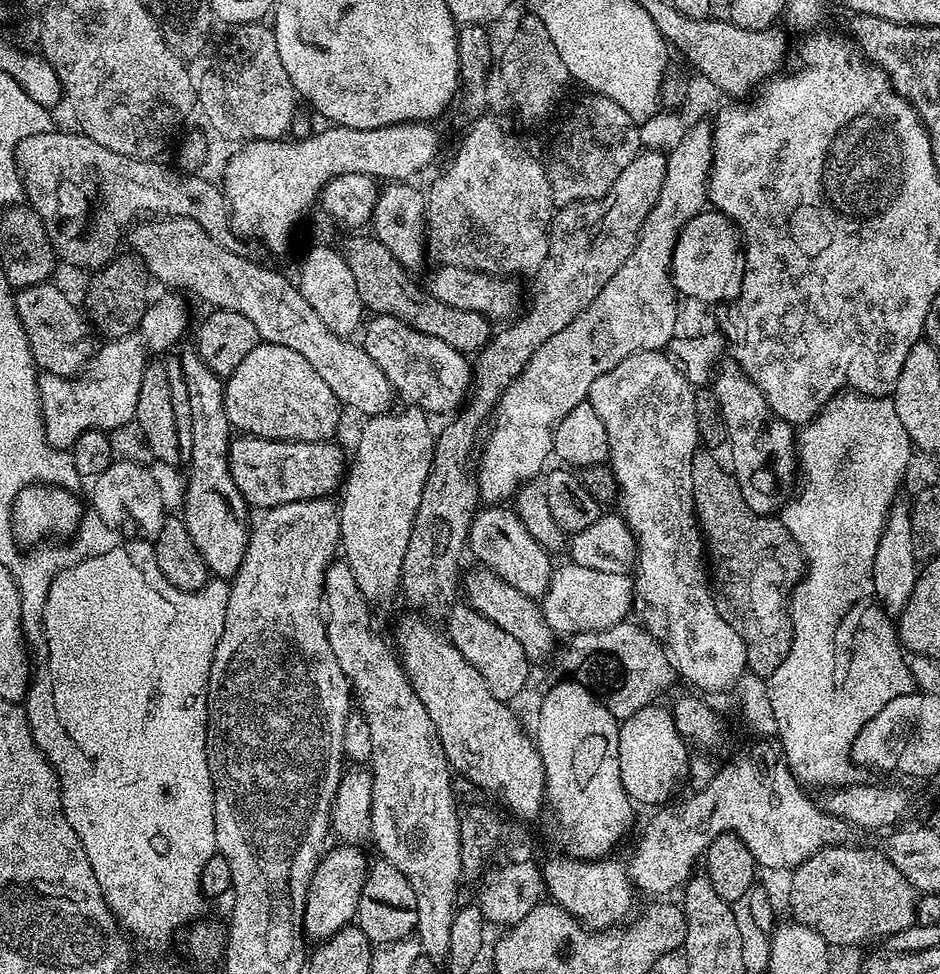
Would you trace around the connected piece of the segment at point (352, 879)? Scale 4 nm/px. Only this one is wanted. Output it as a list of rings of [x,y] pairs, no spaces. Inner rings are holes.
[[[344,842],[341,848],[329,847],[320,857],[320,865],[314,870],[312,884],[308,888],[308,901],[304,907],[304,934],[309,941],[323,942],[340,928],[351,925],[360,911],[360,899],[368,881],[370,860],[352,842]]]

